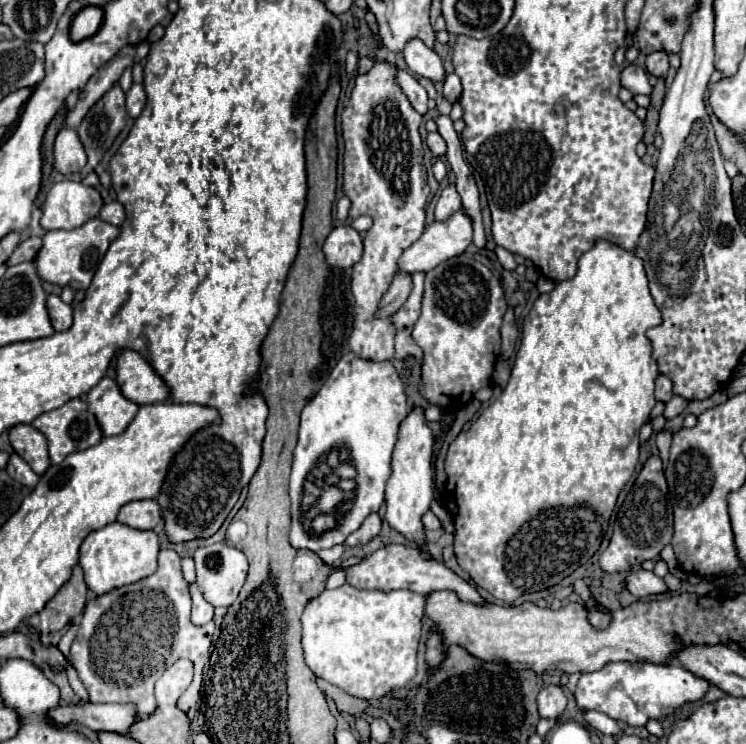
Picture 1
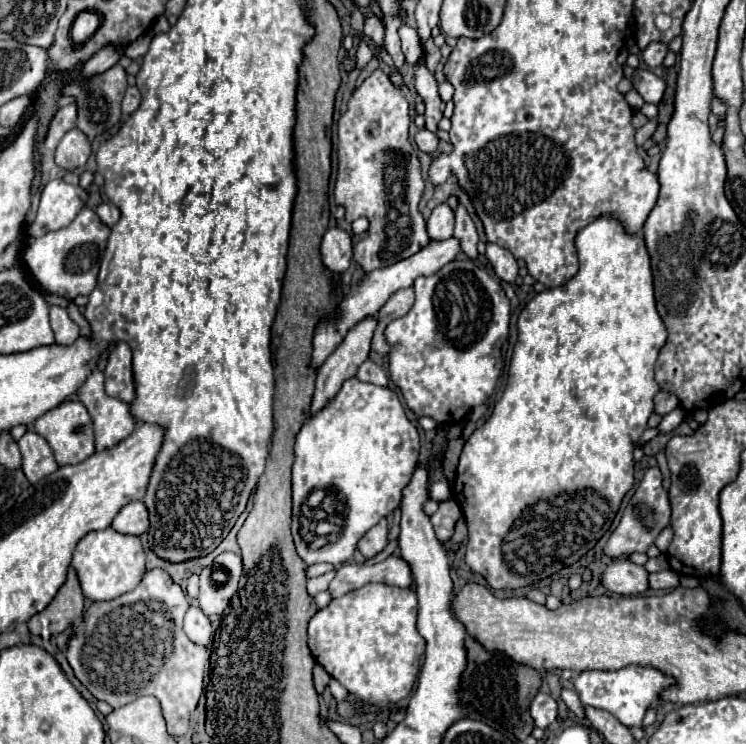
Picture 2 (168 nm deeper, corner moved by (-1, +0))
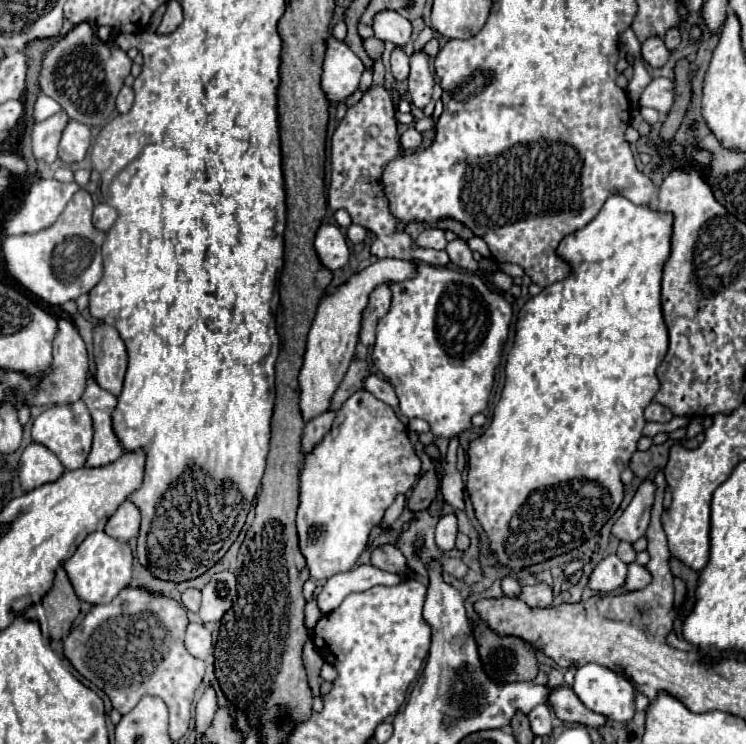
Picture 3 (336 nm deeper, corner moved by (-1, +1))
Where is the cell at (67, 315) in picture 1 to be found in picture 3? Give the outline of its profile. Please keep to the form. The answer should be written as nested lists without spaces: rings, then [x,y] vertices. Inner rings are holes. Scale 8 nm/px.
[[[60,318],[58,320],[58,332],[54,336],[54,360],[52,360],[52,372],[44,378],[44,382],[40,384],[40,390],[36,394],[28,394],[24,396],[24,400],[28,402],[28,406],[42,406],[42,404],[72,404],[80,400],[82,392],[84,392],[84,382],[86,382],[86,374],[88,374],[88,352],[84,346],[82,336],[78,334],[76,326],[66,320]]]

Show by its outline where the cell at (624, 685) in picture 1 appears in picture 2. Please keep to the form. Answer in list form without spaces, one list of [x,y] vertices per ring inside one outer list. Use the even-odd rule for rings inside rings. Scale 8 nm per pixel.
[[[630,665],[618,671],[582,671],[574,681],[574,689],[584,705],[606,709],[626,727],[642,727],[642,717],[646,709],[658,699],[660,691],[666,689],[670,683],[674,683],[672,677],[666,677],[658,669]]]

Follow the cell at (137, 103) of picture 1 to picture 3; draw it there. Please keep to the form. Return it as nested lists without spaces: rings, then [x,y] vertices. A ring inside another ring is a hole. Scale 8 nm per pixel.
[[[124,86],[122,90],[120,90],[120,94],[118,94],[118,100],[116,100],[116,106],[118,106],[118,112],[128,112],[130,108],[132,108],[132,104],[134,104],[134,90],[132,88],[128,88],[128,86]]]

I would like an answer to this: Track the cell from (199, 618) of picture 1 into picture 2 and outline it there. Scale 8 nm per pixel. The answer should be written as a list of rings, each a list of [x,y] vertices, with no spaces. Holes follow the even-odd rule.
[[[190,607],[184,617],[184,633],[196,645],[208,645],[212,641],[210,619],[202,613],[200,607]]]

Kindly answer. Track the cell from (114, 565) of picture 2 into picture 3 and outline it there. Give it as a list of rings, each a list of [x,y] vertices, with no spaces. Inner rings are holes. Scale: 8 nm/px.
[[[92,532],[78,546],[74,556],[64,564],[68,578],[80,600],[88,604],[108,604],[118,596],[122,588],[126,588],[132,580],[132,550],[128,542],[120,542],[106,532]]]

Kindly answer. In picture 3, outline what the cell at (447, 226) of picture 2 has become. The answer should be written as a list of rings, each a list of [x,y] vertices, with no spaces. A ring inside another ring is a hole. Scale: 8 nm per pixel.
[[[426,228],[420,232],[416,238],[416,244],[422,248],[434,248],[434,250],[444,250],[446,248],[446,236],[442,228]]]

